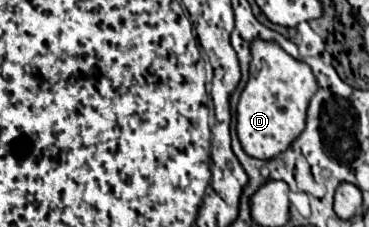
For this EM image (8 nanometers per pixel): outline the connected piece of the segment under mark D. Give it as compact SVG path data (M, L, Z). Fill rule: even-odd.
M255 38L251 42L251 68L249 82L241 92L237 104L237 134L243 150L261 160L275 158L291 146L291 142L303 132L305 112L311 96L317 90L311 68L289 56L277 42Z

